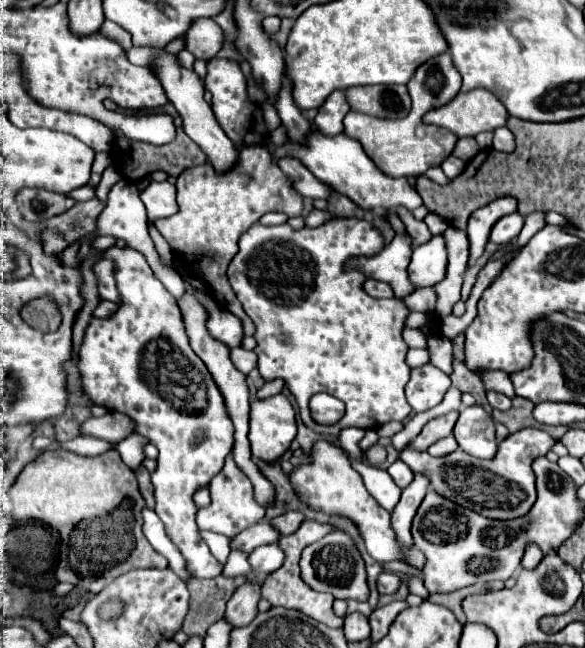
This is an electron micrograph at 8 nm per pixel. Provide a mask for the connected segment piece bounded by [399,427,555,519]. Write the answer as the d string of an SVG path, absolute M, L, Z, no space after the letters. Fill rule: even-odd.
M521 429L517 433L511 433L505 441L499 443L499 451L495 455L495 459L491 461L481 461L475 459L467 453L463 453L461 449L457 449L455 453L447 455L447 457L431 457L425 451L417 451L417 449L405 449L399 459L405 461L415 473L423 471L429 475L431 479L431 487L435 491L439 491L443 497L473 509L477 513L481 513L483 517L489 519L515 519L525 515L531 505L535 503L535 473L531 469L531 463L537 457L543 457L547 451L553 447L555 439L551 435L547 435L541 429ZM489 475L499 475L503 477L503 485L487 485L485 481L489 479Z

